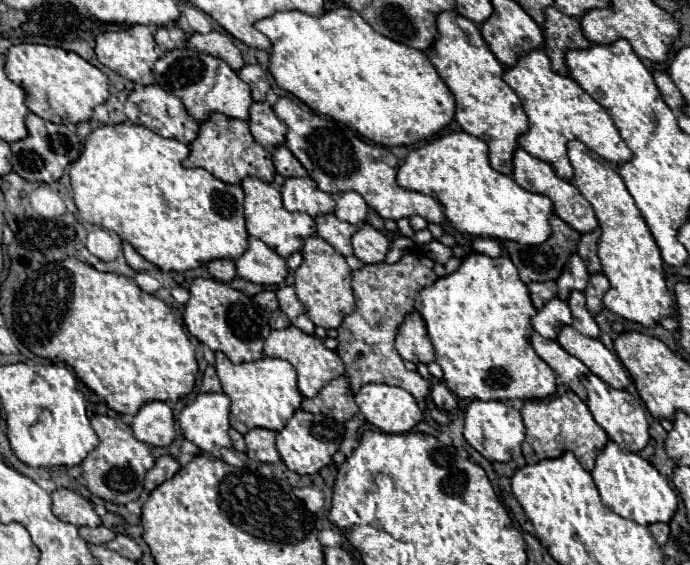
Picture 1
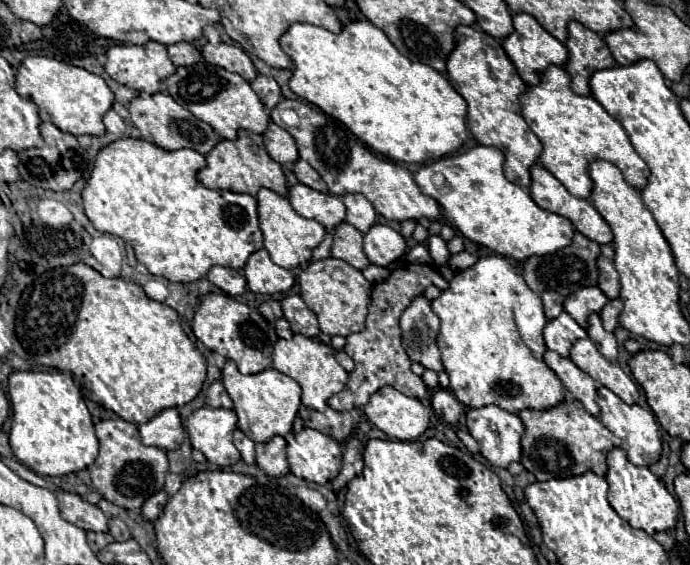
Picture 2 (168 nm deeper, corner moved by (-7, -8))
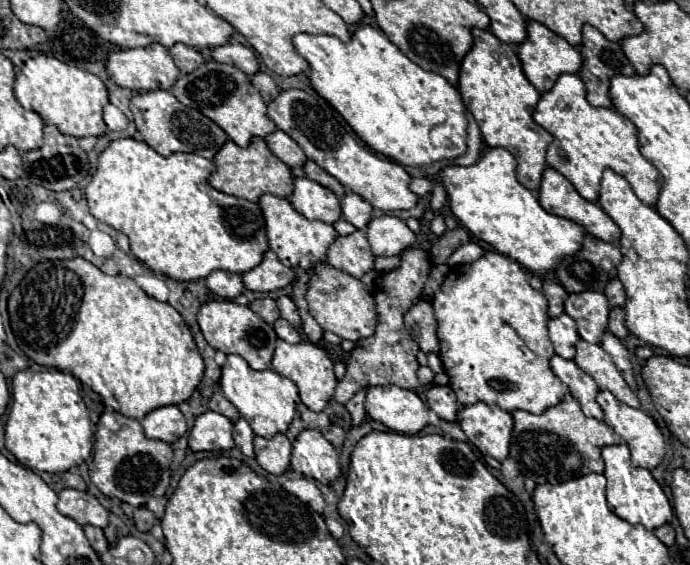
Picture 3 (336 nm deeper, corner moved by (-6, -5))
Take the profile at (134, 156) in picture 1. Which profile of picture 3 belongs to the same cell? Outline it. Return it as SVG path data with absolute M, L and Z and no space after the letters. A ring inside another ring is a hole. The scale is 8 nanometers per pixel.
M114 139L98 157L98 165L96 165L96 173L92 177L92 181L88 183L84 195L86 195L86 201L88 201L88 207L90 207L90 213L108 223L110 227L114 227L116 231L124 233L128 239L130 239L130 249L132 249L132 255L142 263L146 265L150 271L154 273L162 273L174 281L198 281L198 279L204 279L208 277L212 271L220 269L220 271L230 271L230 273L236 273L236 275L242 275L250 269L254 269L256 265L262 263L262 257L264 253L268 251L268 239L266 239L266 225L264 225L264 215L262 215L262 209L258 203L252 203L252 201L246 201L246 199L238 199L238 197L232 197L232 195L226 195L222 191L216 191L210 183L208 183L208 175L214 173L216 165L200 155L194 155L194 153L172 153L170 157L162 157L160 153L156 153L150 145L146 145L144 141L136 141L136 139Z

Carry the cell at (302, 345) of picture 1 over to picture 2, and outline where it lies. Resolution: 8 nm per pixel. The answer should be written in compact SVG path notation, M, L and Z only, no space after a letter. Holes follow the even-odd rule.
M295 334L291 340L279 340L273 350L273 368L291 376L293 380L299 382L303 394L301 402L313 410L325 410L327 400L341 392L347 384L347 372L339 366L339 362L333 356L333 348L323 344L317 338L307 338Z

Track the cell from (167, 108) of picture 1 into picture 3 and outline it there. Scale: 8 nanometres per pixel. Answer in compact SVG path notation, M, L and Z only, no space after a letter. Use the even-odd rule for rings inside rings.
M164 89L138 93L130 101L130 111L134 115L134 123L142 139L164 157L176 151L186 151L206 159L214 159L218 149L228 141L228 135L212 119L202 115L198 109L182 105L170 91Z

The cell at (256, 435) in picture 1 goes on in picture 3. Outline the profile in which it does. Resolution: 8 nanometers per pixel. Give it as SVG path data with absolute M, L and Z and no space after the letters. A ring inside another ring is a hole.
M282 433L270 439L254 437L256 459L260 467L272 475L282 475L290 467L290 451L292 451L292 445Z

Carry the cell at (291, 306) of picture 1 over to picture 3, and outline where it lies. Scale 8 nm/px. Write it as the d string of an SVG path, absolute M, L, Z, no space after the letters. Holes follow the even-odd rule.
M280 297L278 299L278 309L280 309L280 315L282 319L286 319L290 325L294 327L300 327L300 315L298 315L298 309L294 305L294 301L290 297Z

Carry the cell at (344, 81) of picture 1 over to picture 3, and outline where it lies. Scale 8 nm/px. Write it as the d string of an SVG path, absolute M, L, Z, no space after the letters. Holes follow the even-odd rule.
M360 25L348 43L342 43L332 35L300 33L294 37L294 47L310 63L310 83L318 95L322 95L376 153L408 167L428 167L436 161L452 161L466 153L468 121L460 93L444 77L410 61L380 29Z

